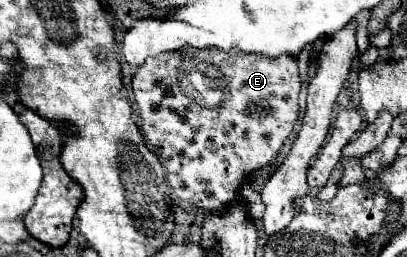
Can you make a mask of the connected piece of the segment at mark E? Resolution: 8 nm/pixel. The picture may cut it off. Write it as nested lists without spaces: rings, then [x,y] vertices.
[[[205,48],[205,50],[173,50],[171,54],[163,54],[159,58],[147,58],[147,62],[137,70],[137,74],[133,76],[133,92],[129,87],[123,86],[123,95],[129,101],[132,110],[133,120],[139,128],[139,134],[141,134],[141,140],[143,144],[159,158],[163,166],[163,172],[165,174],[165,182],[169,186],[169,192],[171,192],[171,203],[176,201],[191,202],[193,206],[201,208],[201,210],[209,210],[209,212],[215,212],[215,210],[221,210],[225,208],[237,194],[239,194],[239,188],[241,184],[245,182],[245,178],[257,170],[257,168],[263,168],[267,166],[281,150],[281,146],[285,144],[285,140],[289,138],[289,134],[293,132],[293,126],[297,122],[297,116],[299,116],[299,90],[301,90],[301,78],[299,78],[299,70],[297,70],[297,60],[291,58],[291,56],[279,56],[279,58],[261,58],[257,54],[247,54],[247,56],[237,56],[237,68],[221,68],[225,62],[225,54],[221,50],[215,50],[215,48]]]

